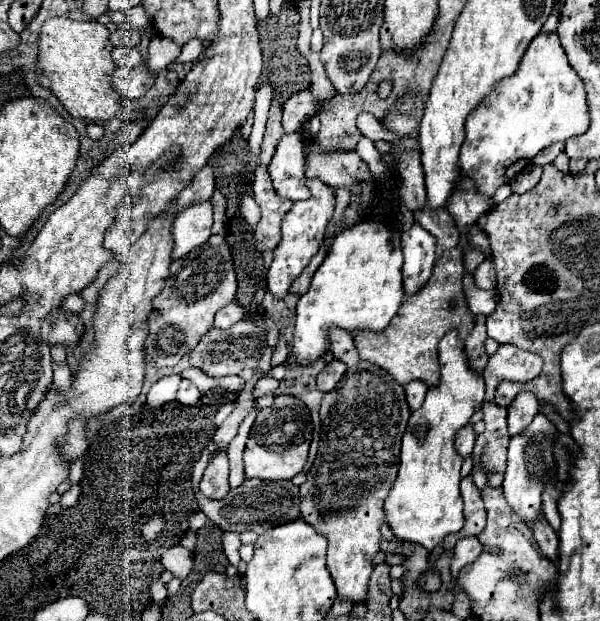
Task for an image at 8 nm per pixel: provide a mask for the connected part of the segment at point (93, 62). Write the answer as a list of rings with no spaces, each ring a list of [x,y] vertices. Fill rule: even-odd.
[[[55,16],[45,20],[39,40],[37,74],[39,84],[51,90],[63,108],[73,118],[83,120],[111,120],[125,112],[123,102],[111,94],[111,72],[115,72],[115,62],[111,60],[109,30],[95,22],[77,22],[65,16]]]

